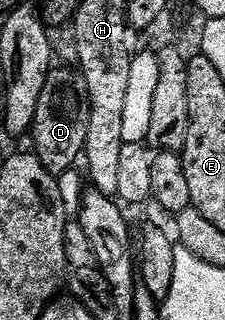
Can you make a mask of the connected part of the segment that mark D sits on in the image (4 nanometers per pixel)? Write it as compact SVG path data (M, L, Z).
M55 68L47 77L45 88L41 88L41 100L37 104L37 116L33 127L33 152L39 157L41 164L45 164L45 168L56 176L63 176L75 161L83 158L85 136L89 132L89 107L86 93L80 89L82 86L83 76L78 69Z

